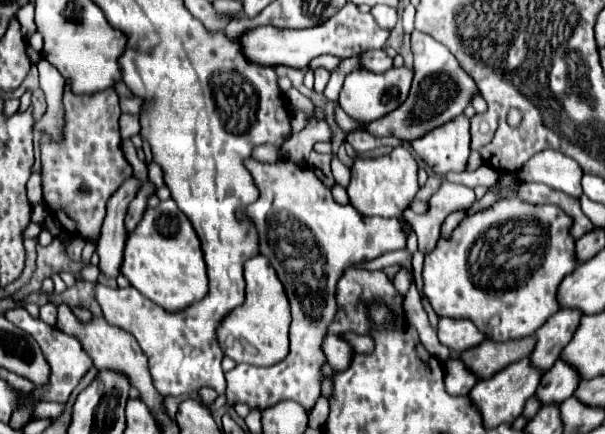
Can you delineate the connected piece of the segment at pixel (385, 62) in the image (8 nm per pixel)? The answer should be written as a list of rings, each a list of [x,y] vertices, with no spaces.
[[[370,50],[362,54],[362,70],[370,72],[388,72],[394,68],[394,60],[384,52],[384,50]]]

